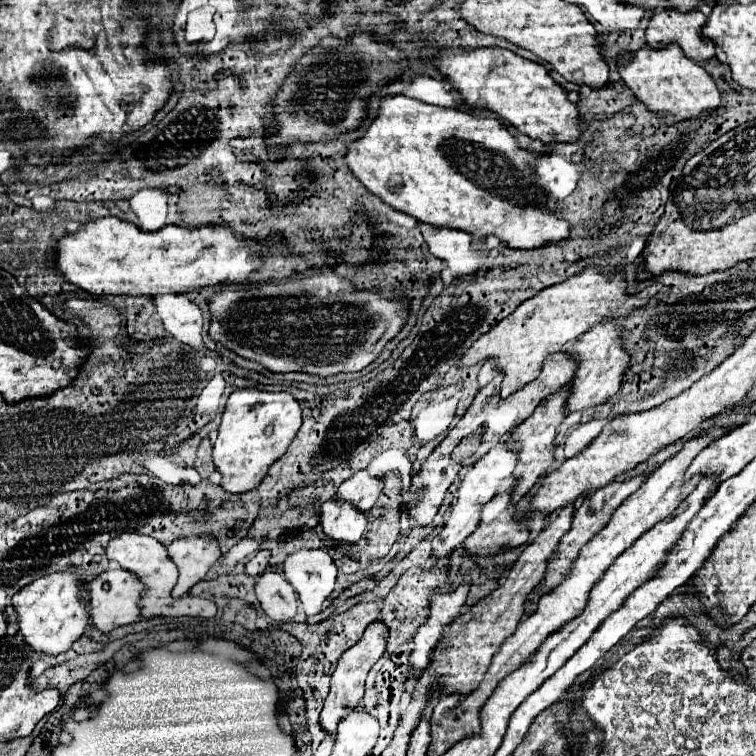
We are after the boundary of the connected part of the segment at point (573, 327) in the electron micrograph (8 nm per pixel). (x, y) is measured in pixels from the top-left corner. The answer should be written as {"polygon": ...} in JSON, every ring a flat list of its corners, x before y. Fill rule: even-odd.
{"polygon":[[589,264,581,274,575,274,565,282,553,284,537,292,533,298,519,304,513,314,509,314,487,334,483,334,461,358,461,366,469,366,479,360,497,356,497,368,505,374,501,384,501,398,507,398,513,390,537,378,537,372,541,370,547,354,561,350,567,342,575,342,585,330,589,330,589,326,601,322,601,318,619,318,631,314,635,308,645,306,651,296,661,290,661,284,657,282,637,294,627,294,627,282,623,280,623,276,625,272,621,270,613,274,603,274]]}

